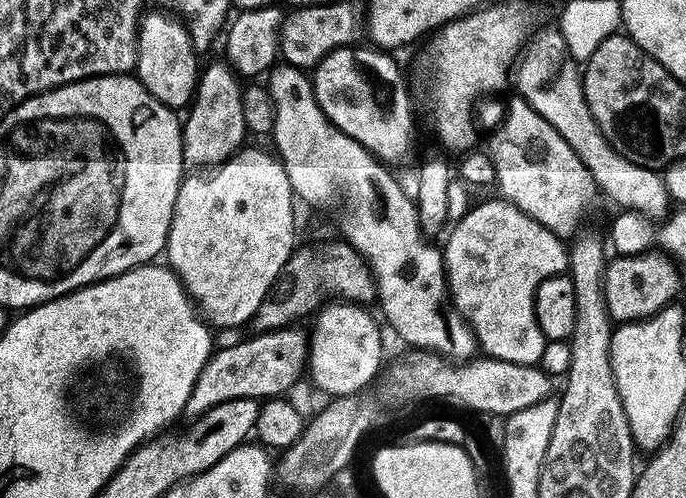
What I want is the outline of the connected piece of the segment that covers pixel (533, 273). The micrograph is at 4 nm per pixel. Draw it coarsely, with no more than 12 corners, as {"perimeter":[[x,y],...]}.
{"perimeter":[[505,198],[442,244],[485,357],[539,365],[540,283],[568,248]]}

